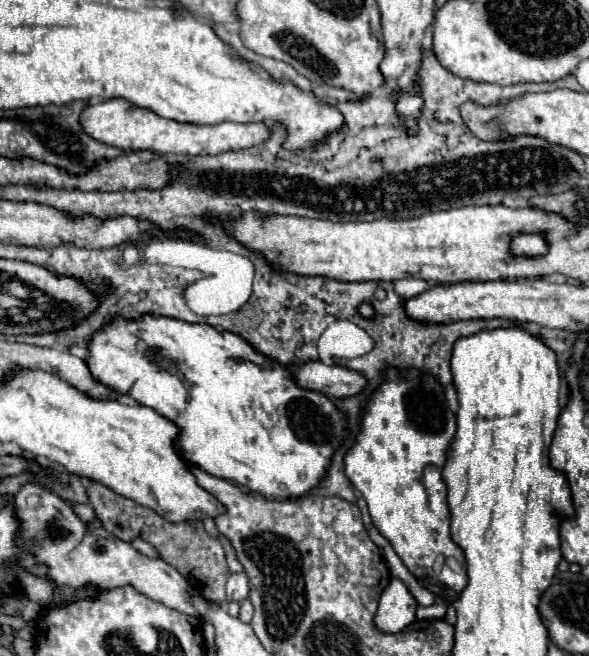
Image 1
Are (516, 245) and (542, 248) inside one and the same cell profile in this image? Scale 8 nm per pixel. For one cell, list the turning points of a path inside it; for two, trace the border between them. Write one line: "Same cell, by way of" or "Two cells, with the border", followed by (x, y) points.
Same cell, by way of (529, 248)

